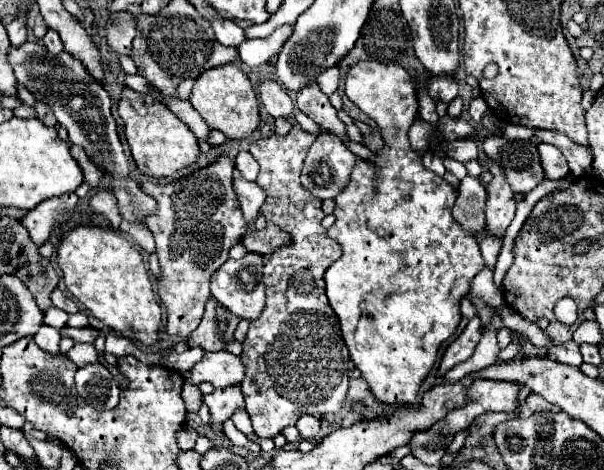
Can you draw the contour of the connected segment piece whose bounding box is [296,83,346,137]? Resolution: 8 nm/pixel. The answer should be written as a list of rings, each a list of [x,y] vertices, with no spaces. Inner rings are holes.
[[[310,83],[298,91],[296,107],[302,113],[306,113],[314,123],[324,127],[328,133],[338,135],[338,137],[346,137],[344,123],[338,119],[336,109],[330,105],[328,97],[320,91],[320,87],[316,83]]]

